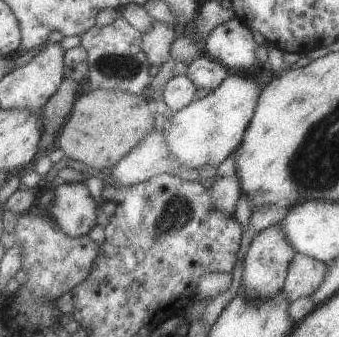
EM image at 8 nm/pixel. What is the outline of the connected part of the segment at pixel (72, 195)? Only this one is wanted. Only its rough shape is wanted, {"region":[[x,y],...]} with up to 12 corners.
{"region":[[84,182],[53,189],[50,218],[68,236],[87,235],[96,201]]}

